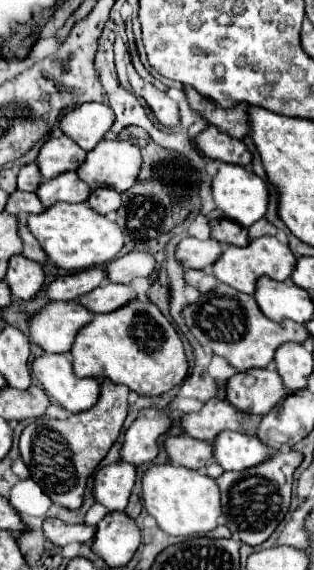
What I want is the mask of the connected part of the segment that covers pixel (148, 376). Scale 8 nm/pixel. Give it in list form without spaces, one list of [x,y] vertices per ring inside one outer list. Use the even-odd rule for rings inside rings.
[[[137,299],[113,313],[95,315],[95,319],[77,333],[71,355],[77,377],[111,379],[147,397],[167,393],[185,379],[189,369],[175,327],[149,299]]]

